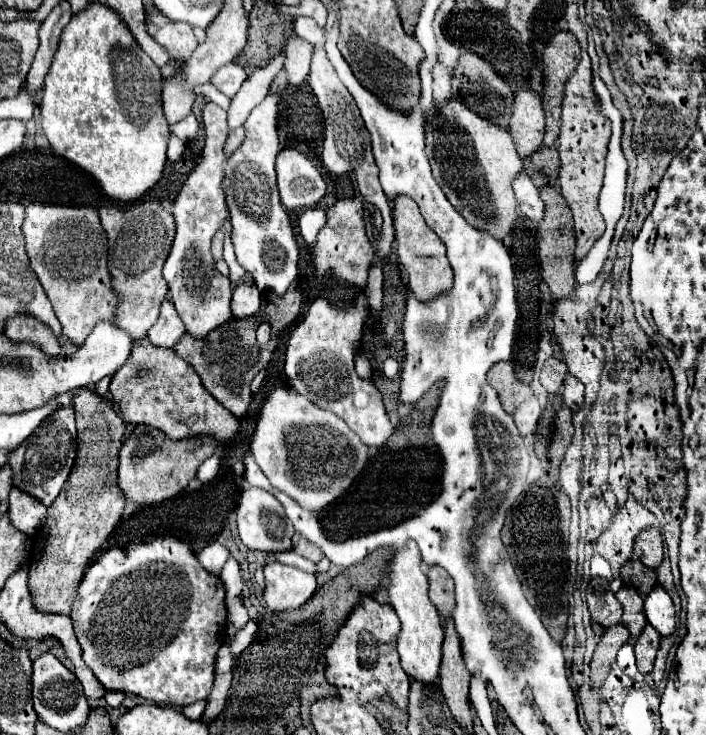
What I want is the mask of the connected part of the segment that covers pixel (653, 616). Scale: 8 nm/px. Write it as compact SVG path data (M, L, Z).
M656 586L646 598L644 598L644 612L648 622L666 638L672 636L676 630L676 618L674 618L674 604L668 592L662 586Z

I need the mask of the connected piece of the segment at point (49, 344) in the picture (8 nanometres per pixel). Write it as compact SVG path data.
M24 314L24 316L14 316L8 320L8 326L14 326L10 330L10 338L16 342L34 342L36 346L42 346L46 354L60 354L60 344L56 336L50 332L48 326L38 322L36 318Z

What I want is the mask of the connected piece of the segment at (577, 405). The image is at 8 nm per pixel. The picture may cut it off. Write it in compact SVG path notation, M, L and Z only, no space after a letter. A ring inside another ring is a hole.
M566 376L564 380L564 404L574 412L584 406L584 386L574 376Z

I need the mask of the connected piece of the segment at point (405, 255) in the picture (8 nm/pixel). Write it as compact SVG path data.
M408 196L396 198L394 228L396 228L396 252L398 252L402 270L408 276L408 288L414 292L414 296L420 302L430 302L436 296L450 292L454 274L452 274L452 266L446 258L446 246L438 238L438 234L428 228L428 224L424 222L424 218L418 210L418 204L414 204L412 198L408 198Z

